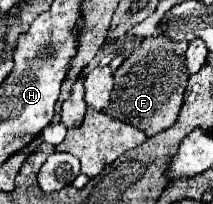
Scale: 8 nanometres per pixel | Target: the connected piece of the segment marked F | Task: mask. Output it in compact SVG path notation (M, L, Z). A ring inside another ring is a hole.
M164 34L144 38L142 44L130 54L130 58L126 58L114 72L116 86L112 94L112 104L106 114L116 116L120 120L128 120L130 124L144 130L148 136L154 136L174 126L190 78L184 56L186 48L188 42L172 42Z

